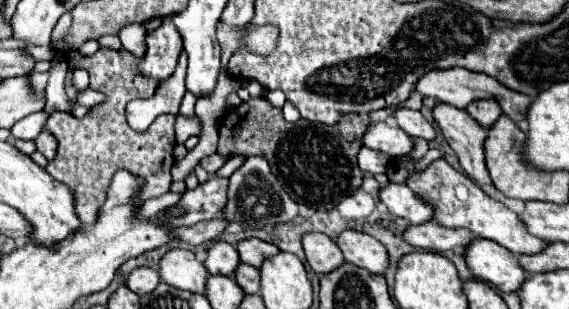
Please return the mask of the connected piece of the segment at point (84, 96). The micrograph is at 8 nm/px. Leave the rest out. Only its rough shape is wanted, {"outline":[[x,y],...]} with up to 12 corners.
{"outline":[[87,88],[78,91],[75,105],[91,109],[105,96]]}

